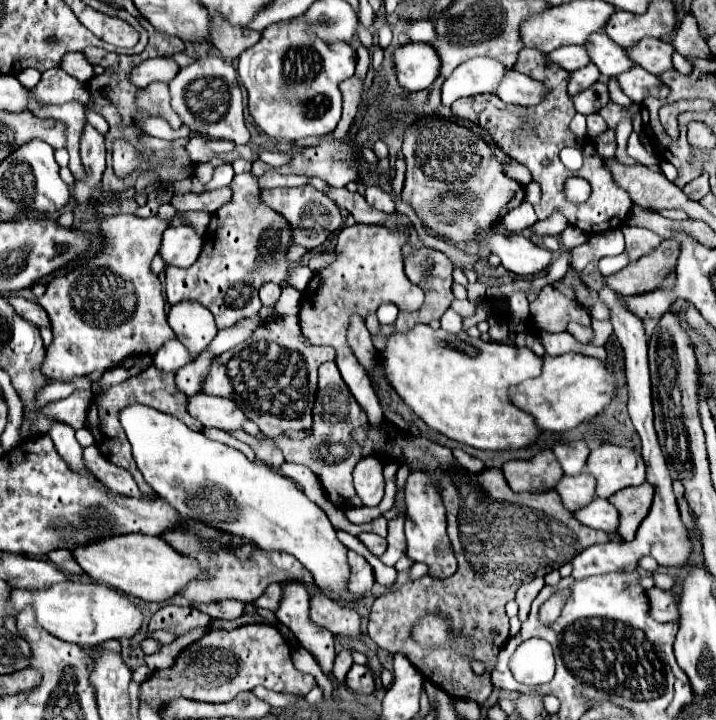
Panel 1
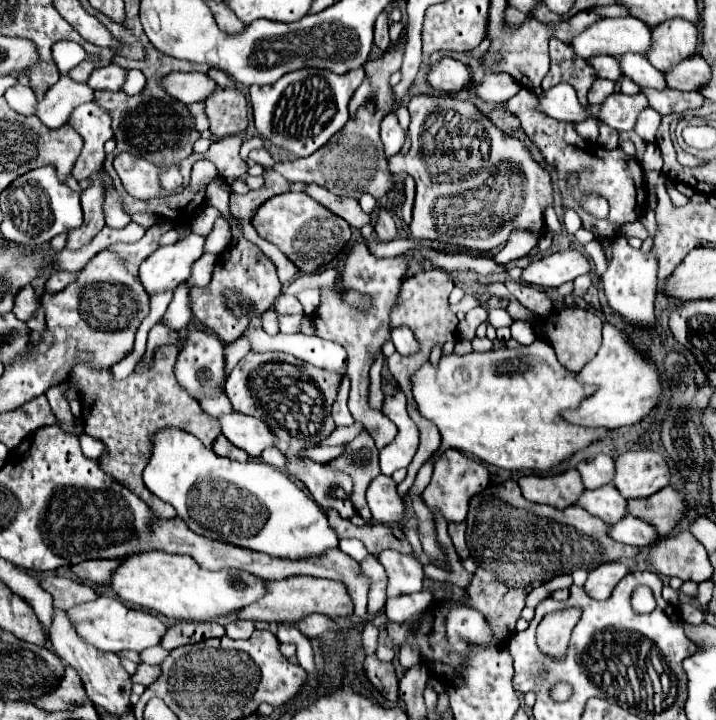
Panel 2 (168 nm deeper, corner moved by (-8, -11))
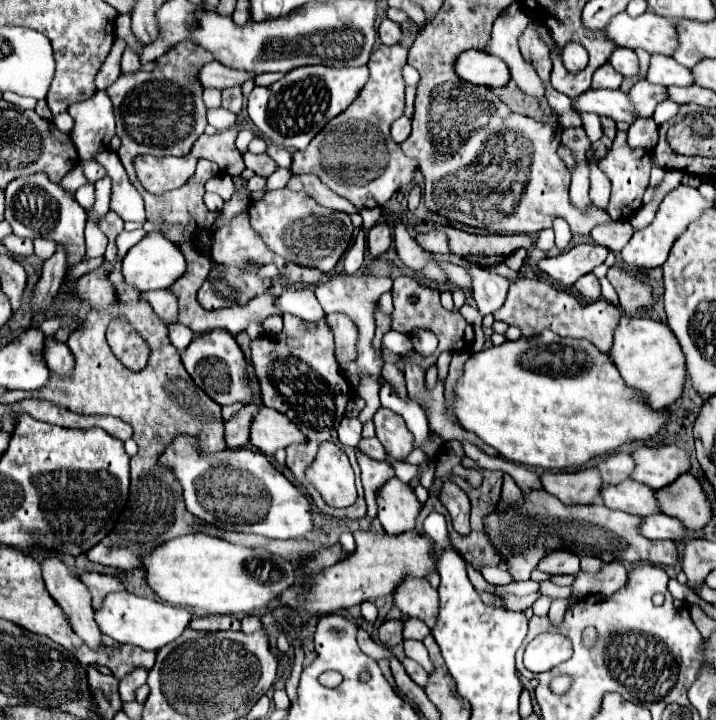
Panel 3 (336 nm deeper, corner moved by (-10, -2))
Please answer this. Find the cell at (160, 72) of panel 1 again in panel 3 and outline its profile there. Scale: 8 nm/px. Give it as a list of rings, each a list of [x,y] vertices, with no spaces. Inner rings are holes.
[[[209,62],[207,66],[201,68],[199,80],[205,88],[231,88],[231,86],[241,86],[247,80],[253,80],[255,74],[247,74],[247,70],[231,70],[229,66],[223,66],[221,62]]]

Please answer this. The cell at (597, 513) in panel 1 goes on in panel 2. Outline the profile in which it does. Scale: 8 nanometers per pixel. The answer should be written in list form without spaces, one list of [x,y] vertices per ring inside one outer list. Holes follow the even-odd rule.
[[[625,515],[625,519],[621,519],[619,523],[609,525],[609,537],[633,547],[649,547],[657,541],[655,529],[633,515]]]

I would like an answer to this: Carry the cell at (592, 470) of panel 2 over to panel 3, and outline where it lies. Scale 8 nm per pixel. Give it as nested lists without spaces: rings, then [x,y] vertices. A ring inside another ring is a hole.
[[[617,452],[613,456],[607,456],[603,462],[599,462],[597,468],[601,470],[603,484],[619,484],[619,482],[625,482],[631,478],[635,462],[629,454]]]

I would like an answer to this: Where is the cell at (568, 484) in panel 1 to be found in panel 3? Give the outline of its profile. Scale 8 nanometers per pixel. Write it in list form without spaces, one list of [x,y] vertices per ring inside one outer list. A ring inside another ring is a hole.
[[[625,480],[617,486],[605,486],[601,492],[601,500],[611,510],[621,510],[637,516],[653,516],[661,512],[655,492],[635,480]]]

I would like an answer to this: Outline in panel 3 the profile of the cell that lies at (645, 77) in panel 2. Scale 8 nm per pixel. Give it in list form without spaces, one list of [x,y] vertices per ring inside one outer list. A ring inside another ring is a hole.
[[[655,54],[651,56],[651,66],[647,72],[647,80],[659,86],[691,86],[695,84],[689,68],[679,66],[671,56]]]

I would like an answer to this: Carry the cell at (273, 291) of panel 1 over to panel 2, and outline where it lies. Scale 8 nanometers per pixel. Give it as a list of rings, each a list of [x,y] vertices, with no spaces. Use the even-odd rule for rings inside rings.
[[[281,293],[281,295],[277,297],[277,301],[275,301],[275,311],[277,311],[279,315],[297,315],[297,313],[303,313],[303,307],[301,307],[301,303],[297,301],[297,297]]]

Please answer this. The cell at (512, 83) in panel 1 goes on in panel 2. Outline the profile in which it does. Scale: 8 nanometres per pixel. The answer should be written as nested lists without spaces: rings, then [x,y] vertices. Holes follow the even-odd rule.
[[[559,83],[559,85],[551,87],[537,101],[539,101],[537,111],[545,113],[553,119],[559,119],[559,121],[577,121],[579,123],[579,121],[585,121],[587,117],[591,117],[579,105],[573,87],[567,83]]]

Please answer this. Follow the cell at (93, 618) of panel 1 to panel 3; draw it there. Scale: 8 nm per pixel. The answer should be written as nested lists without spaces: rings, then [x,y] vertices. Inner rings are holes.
[[[131,592],[107,594],[107,598],[103,600],[103,606],[95,612],[95,622],[99,624],[103,634],[111,636],[119,644],[133,644],[143,650],[155,650],[155,652],[165,644],[173,642],[177,636],[181,636],[191,620],[193,620],[193,614],[185,608],[141,598]]]

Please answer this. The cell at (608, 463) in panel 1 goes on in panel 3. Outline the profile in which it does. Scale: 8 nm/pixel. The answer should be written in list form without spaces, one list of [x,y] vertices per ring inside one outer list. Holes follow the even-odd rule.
[[[641,446],[633,452],[635,472],[633,480],[651,486],[653,490],[661,490],[673,484],[681,474],[691,470],[689,454],[677,446],[659,446],[649,448]]]

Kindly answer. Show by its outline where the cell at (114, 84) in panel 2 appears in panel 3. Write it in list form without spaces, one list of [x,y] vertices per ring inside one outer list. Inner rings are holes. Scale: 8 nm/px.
[[[127,48],[127,50],[123,52],[123,58],[121,58],[121,70],[123,70],[123,72],[135,72],[135,70],[139,70],[139,68],[141,68],[139,56],[137,56],[131,48]]]

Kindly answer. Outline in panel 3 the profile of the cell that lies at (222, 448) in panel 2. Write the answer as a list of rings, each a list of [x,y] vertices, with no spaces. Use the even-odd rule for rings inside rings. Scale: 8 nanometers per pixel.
[[[247,404],[233,420],[225,422],[227,448],[243,448],[249,444],[251,418],[255,418],[255,414],[259,414],[259,410],[261,410],[261,404]]]

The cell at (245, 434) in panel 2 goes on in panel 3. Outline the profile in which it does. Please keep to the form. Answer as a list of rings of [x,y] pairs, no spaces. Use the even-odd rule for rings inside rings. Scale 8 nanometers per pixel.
[[[263,408],[251,424],[251,444],[263,454],[275,454],[279,448],[287,448],[297,442],[307,442],[303,432],[283,414],[271,408]]]

